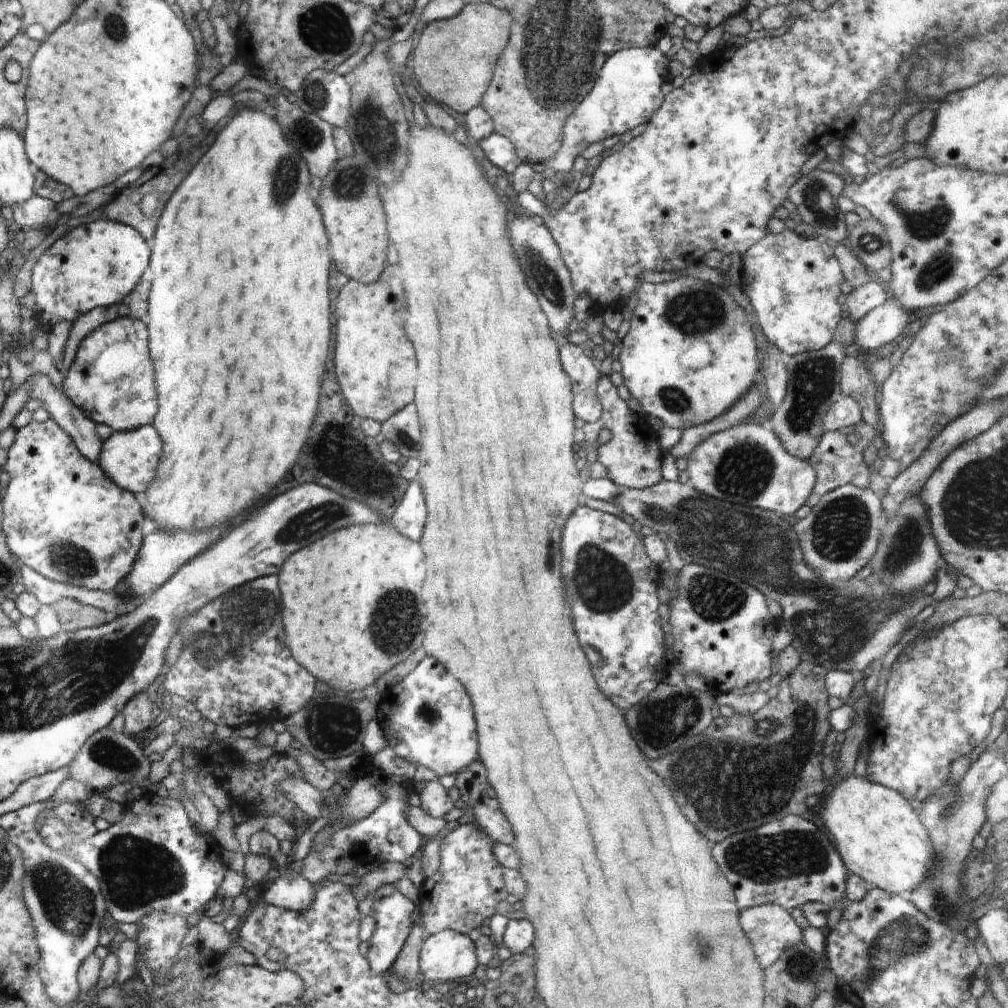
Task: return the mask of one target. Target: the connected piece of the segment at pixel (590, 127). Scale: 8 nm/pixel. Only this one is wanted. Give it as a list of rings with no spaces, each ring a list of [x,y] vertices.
[[[657,46],[619,48],[604,61],[594,86],[576,110],[566,118],[562,146],[556,154],[544,162],[530,166],[535,172],[543,172],[546,168],[557,173],[570,172],[576,158],[591,144],[610,136],[622,135],[640,124],[646,124],[662,104],[664,96],[660,88],[670,79],[670,61]]]

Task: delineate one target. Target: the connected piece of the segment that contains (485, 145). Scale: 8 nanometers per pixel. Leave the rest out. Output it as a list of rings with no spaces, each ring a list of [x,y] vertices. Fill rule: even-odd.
[[[494,132],[483,138],[480,146],[488,160],[508,174],[512,174],[520,166],[521,162],[516,154],[515,146],[505,136]]]

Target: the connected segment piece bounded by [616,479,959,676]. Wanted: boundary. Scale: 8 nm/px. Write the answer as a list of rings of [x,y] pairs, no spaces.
[[[662,479],[645,489],[625,488],[620,496],[616,496],[616,503],[623,514],[632,516],[642,526],[652,528],[657,534],[667,534],[676,544],[684,564],[704,565],[736,576],[759,590],[768,603],[778,602],[782,608],[782,623],[792,635],[791,645],[803,659],[826,670],[838,669],[861,675],[871,662],[882,658],[898,644],[926,606],[950,597],[957,587],[959,572],[954,567],[942,565],[937,571],[934,594],[925,591],[896,596],[892,593],[875,600],[865,593],[852,598],[850,594],[854,591],[848,590],[848,586],[842,588],[842,582],[820,582],[825,579],[806,564],[795,526],[785,517],[758,507],[709,497],[679,481]]]

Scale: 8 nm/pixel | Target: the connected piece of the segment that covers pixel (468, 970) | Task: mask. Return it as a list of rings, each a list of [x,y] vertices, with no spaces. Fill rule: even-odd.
[[[455,930],[428,935],[419,954],[421,978],[432,984],[452,982],[476,972],[475,943]]]

